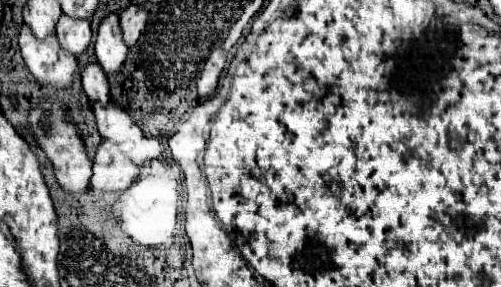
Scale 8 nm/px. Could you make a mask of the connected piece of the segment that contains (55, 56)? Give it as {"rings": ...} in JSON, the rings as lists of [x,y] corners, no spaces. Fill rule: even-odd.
{"rings":[[[24,25],[20,31],[20,51],[28,71],[42,87],[52,87],[56,91],[70,89],[78,63],[70,53],[60,49],[56,37],[38,41]]]}

